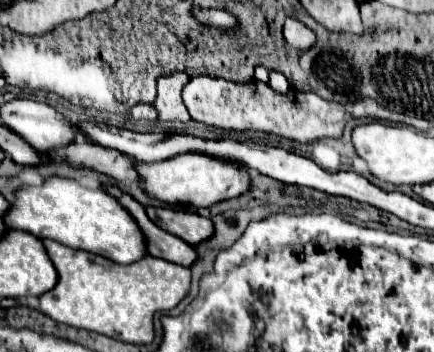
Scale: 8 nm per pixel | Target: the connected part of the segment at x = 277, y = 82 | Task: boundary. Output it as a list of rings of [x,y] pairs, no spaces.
[[[269,71],[269,85],[279,93],[287,93],[289,91],[289,81],[285,79],[283,73],[277,73],[277,71]]]

